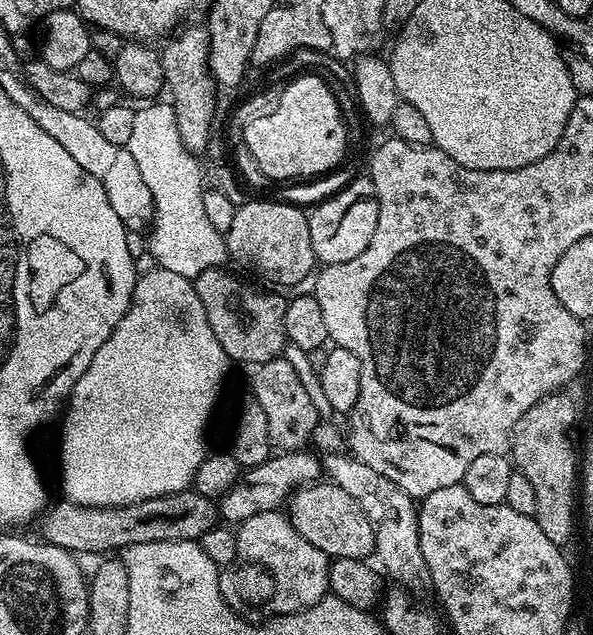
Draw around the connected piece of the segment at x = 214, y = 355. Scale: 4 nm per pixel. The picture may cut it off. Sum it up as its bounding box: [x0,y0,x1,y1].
[58,267,228,508]

